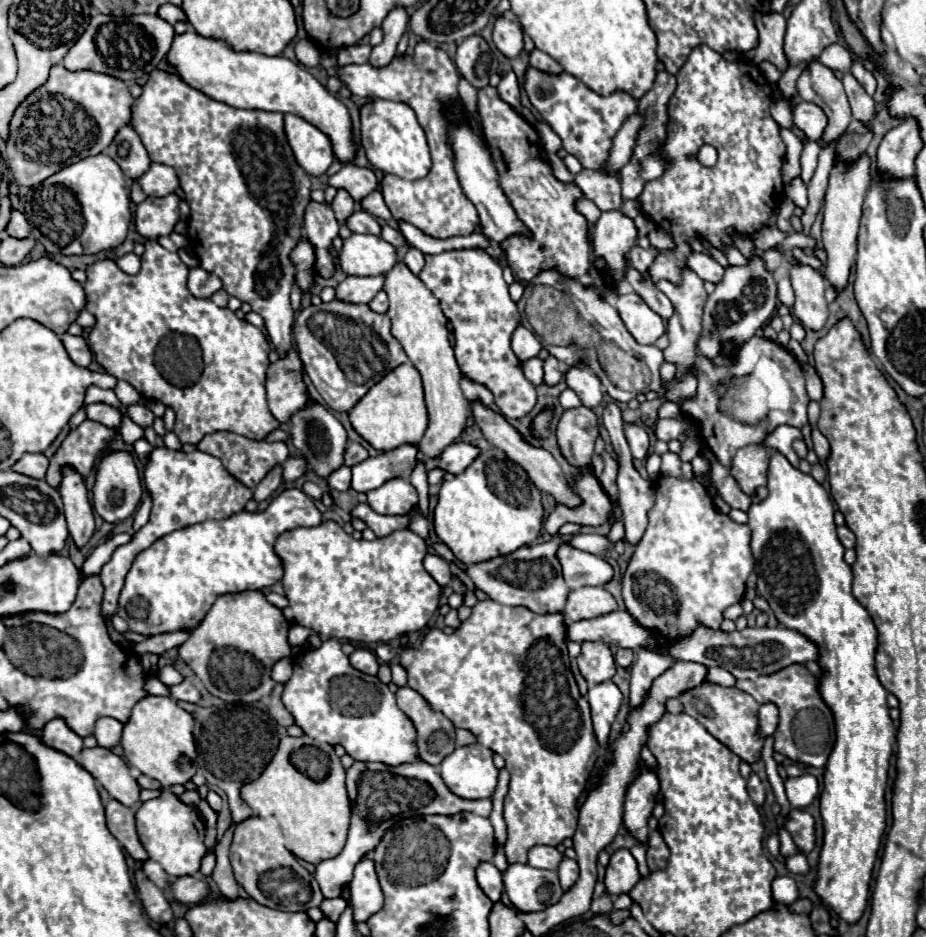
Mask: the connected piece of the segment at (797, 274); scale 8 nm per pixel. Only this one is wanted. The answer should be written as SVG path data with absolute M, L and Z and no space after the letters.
M800 264L790 268L790 280L796 294L792 306L794 316L804 328L822 330L828 320L828 304L824 300L824 278L810 266Z

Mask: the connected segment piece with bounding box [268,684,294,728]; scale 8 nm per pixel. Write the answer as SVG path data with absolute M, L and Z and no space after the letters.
M276 684L270 700L268 700L268 710L270 710L270 716L280 724L280 726L292 726L294 724L294 716L284 708L282 704L282 690L284 690L284 684Z

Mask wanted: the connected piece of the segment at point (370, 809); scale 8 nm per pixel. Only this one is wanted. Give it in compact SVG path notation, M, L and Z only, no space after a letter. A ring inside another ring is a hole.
M354 762L346 770L346 788L348 796L352 800L352 824L348 832L348 842L344 850L332 858L324 860L316 866L316 882L324 894L324 898L338 898L342 892L342 886L352 880L354 866L376 848L380 842L380 836L392 826L396 816L404 814L458 814L458 812L474 812L478 816L488 816L492 810L492 800L480 798L480 800L464 800L448 790L444 784L440 772L436 766L426 764L426 762L414 762L414 764L402 764L402 766L384 766L384 764L374 764L374 762ZM364 774L364 780L362 780ZM368 776L374 776L372 784L368 782Z

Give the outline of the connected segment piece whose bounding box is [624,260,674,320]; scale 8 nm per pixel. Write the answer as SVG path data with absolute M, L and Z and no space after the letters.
M626 260L626 274L624 274L624 280L632 286L632 290L656 312L660 314L664 320L668 320L674 312L672 308L672 302L654 286L654 282L648 278L644 278L636 268L632 268L632 264Z

